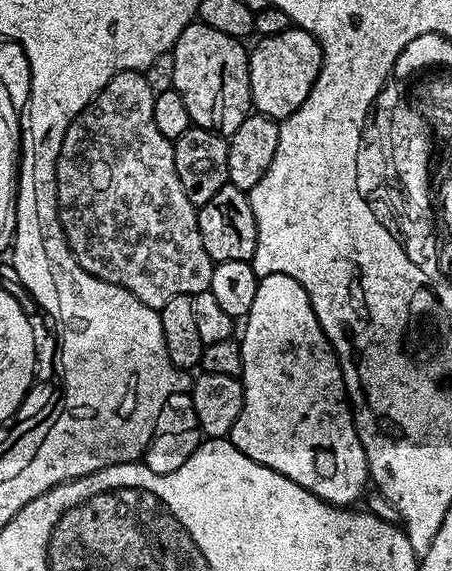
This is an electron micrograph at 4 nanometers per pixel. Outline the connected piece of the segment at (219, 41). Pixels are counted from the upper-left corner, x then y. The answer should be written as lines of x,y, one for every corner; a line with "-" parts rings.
200,23
188,25
179,35
171,52
175,55
175,79
173,88
187,103
187,115
190,122
198,129
215,131
222,135
234,133
243,123
243,119
251,112
249,96
249,53
242,42
231,35
223,35
223,31
215,31
215,27
207,27

